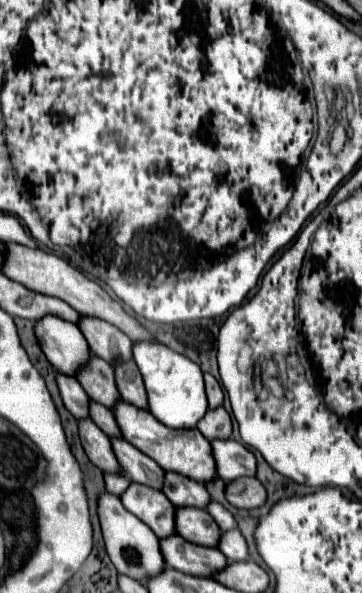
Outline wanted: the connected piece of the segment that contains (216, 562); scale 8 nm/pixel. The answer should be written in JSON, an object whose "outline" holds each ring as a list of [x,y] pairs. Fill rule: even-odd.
{"outline":[[[180,535],[160,539],[160,551],[166,565],[188,575],[212,577],[216,569],[222,569],[226,565],[226,557],[216,547],[188,543]]]}

